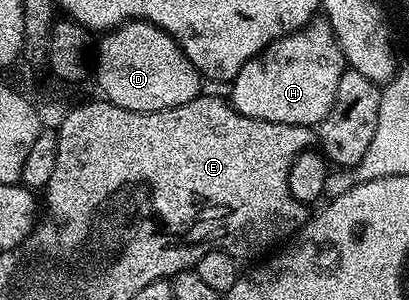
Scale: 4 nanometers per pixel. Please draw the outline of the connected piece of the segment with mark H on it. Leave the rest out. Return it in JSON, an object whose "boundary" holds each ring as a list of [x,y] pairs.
{"boundary":[[[319,16],[308,22],[302,30],[294,30],[292,34],[278,38],[274,46],[267,46],[258,56],[248,60],[230,82],[229,101],[241,116],[315,128],[325,120],[325,116],[329,116],[329,108],[333,108],[333,100],[337,100],[337,84],[341,84],[341,76],[346,69],[347,62],[337,44],[335,33],[331,31],[331,25],[326,17]]]}

